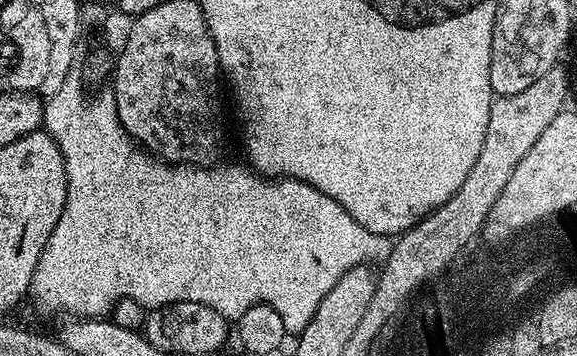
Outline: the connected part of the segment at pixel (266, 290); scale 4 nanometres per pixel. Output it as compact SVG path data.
M72 72L72 73L70 73L70 74L69 74L69 75L68 75L68 77L67 77L67 79L65 79L65 81L64 81L64 83L63 83L63 84L61 84L61 88L59 88L59 89L57 89L57 92L56 92L56 93L55 93L55 94L53 94L53 95L49 95L49 96L47 96L47 97L46 97L46 98L45 98L45 101L44 101L44 104L43 104L43 125L42 125L42 129L44 129L44 130L46 130L46 131L47 131L47 133L48 133L48 134L50 134L50 136L51 136L51 139L53 139L53 140L54 140L54 141L55 141L55 142L56 142L56 144L58 144L58 145L59 145L59 147L60 147L60 148L61 148L61 152L62 152L62 153L63 153L63 159L64 159L64 160L65 160L65 176L66 176L66 177L67 177L67 195L66 195L66 196L65 196L65 208L64 208L64 209L63 209L63 211L62 211L62 212L61 212L61 220L57 220L57 228L53 228L53 236L49 236L49 240L48 240L48 241L47 241L47 243L46 243L46 244L45 244L45 248L44 248L44 249L43 249L43 251L42 251L42 252L41 252L41 260L37 260L37 272L33 272L33 280L32 280L32 281L31 281L31 288L30 288L30 291L29 291L29 298L30 298L30 301L32 301L32 300L33 300L33 301L35 301L35 302L36 302L36 304L37 304L37 305L39 305L39 306L40 306L40 308L41 308L41 309L43 309L43 310L44 310L44 312L45 312L45 313L47 313L47 314L59 314L59 313L61 313L61 312L62 312L62 310L64 310L64 312L65 312L65 313L67 313L67 316L74 316L74 317L76 317L76 318L107 318L107 317L108 317L108 315L110 315L110 314L111 314L111 313L112 313L112 310L113 310L113 308L114 308L114 306L115 306L115 305L116 305L116 304L118 304L118 302L119 302L119 301L121 301L121 300L125 300L125 299L126 299L126 298L128 298L128 299L129 299L129 300L135 300L135 301L136 301L136 302L137 302L137 304L139 304L139 305L141 305L141 306L144 306L144 307L146 307L146 308L158 308L158 307L161 307L161 306L168 306L168 305L169 305L169 304L177 304L177 303L178 303L178 302L192 302L192 303L193 303L193 304L205 304L205 308L213 308L213 312L221 312L221 316L225 316L225 317L226 317L226 318L227 318L227 319L228 319L228 320L237 320L237 319L239 319L239 318L240 318L240 317L241 317L241 316L242 316L242 314L244 314L244 312L245 312L245 311L246 311L246 310L248 310L248 309L249 309L249 308L253 308L253 307L254 307L254 306L256 306L256 305L257 305L257 304L265 304L265 305L266 305L266 306L268 306L268 307L269 307L269 308L273 308L273 312L277 312L277 313L278 313L278 314L279 314L279 315L280 315L280 316L281 316L281 320L282 320L282 321L283 321L283 323L284 323L284 324L285 324L285 328L286 328L286 329L287 329L287 332L288 332L288 335L291 335L291 336L298 336L298 335L299 335L299 333L301 333L301 332L302 332L302 330L303 330L303 329L304 329L304 328L305 328L305 324L309 324L309 320L313 320L313 312L317 312L317 304L321 304L321 300L325 300L325 292L329 292L329 288L333 288L333 284L337 284L337 280L341 280L341 276L345 276L345 272L349 272L349 271L350 271L350 270L351 270L351 269L352 269L352 268L353 268L353 267L355 267L355 266L362 266L362 265L364 265L364 264L375 264L375 263L378 263L378 262L379 262L379 261L380 261L380 260L383 260L383 259L384 259L384 258L385 258L385 257L386 257L386 256L387 256L387 254L388 254L388 253L389 253L389 252L390 252L390 250L391 250L391 248L392 248L392 243L393 243L393 242L392 242L392 239L391 239L391 238L390 238L390 237L388 237L388 235L386 235L386 234L374 234L374 233L373 233L373 232L369 232L369 228L365 228L365 227L364 227L364 226L362 226L362 225L361 225L361 224L357 224L357 220L353 220L353 216L349 216L349 212L345 212L345 208L341 208L341 204L337 204L337 200L333 200L333 199L332 199L332 198L330 198L330 197L329 197L329 196L325 196L325 192L321 192L321 191L320 191L320 190L318 190L318 189L317 189L317 188L313 188L313 187L312 187L312 186L310 186L310 185L309 185L309 184L305 184L305 183L304 183L304 182L302 182L302 181L301 181L301 180L297 180L297 179L296 179L296 178L269 178L269 177L266 177L266 176L264 176L264 175L261 175L261 174L257 174L257 173L255 173L255 171L254 171L254 170L252 170L252 169L250 169L250 168L248 168L248 167L247 167L247 166L246 166L246 165L243 165L243 166L244 166L244 167L243 167L243 166L215 166L215 165L216 165L216 164L208 164L208 165L206 165L206 166L188 166L188 165L186 165L186 164L172 164L172 163L169 163L169 162L164 162L164 161L163 161L163 159L161 159L161 158L156 158L156 157L155 157L155 155L154 155L154 154L148 154L148 153L147 153L147 151L146 151L146 150L144 150L144 149L143 149L143 147L142 147L142 146L140 146L140 145L139 145L139 143L137 143L137 142L135 142L135 141L134 141L134 140L133 140L133 139L132 139L132 138L131 138L131 137L130 137L130 136L128 136L128 135L127 135L127 133L126 133L126 132L125 132L125 128L124 128L124 127L123 127L123 125L122 125L122 124L121 124L121 120L120 120L120 119L119 119L119 117L118 117L118 116L117 116L117 104L116 104L116 103L115 103L115 95L114 95L114 94L113 94L113 93L112 93L112 92L111 92L111 90L110 90L110 89L107 89L107 88L104 88L104 90L103 90L103 91L101 91L101 92L100 92L100 94L95 94L95 95L93 95L93 96L92 96L92 98L90 98L90 96L89 96L89 95L87 95L87 90L86 90L86 88L85 88L85 87L83 87L83 82L82 82L82 80L81 80L81 79L79 79L79 78L78 78L78 76L77 76L77 74L78 74L78 73L75 73L75 72Z

